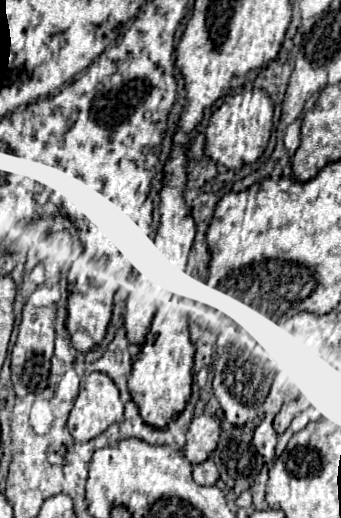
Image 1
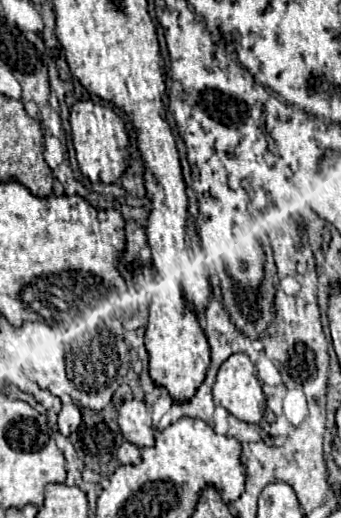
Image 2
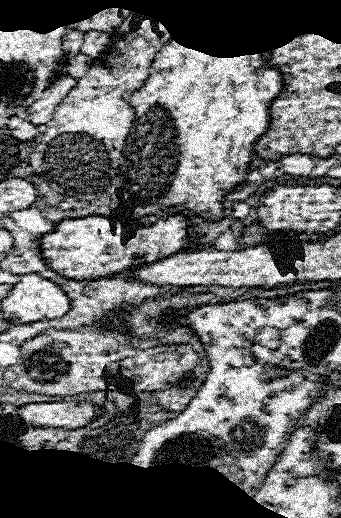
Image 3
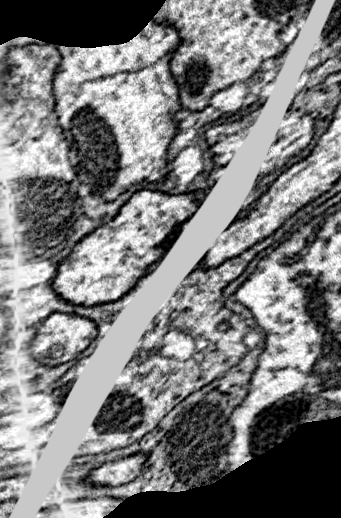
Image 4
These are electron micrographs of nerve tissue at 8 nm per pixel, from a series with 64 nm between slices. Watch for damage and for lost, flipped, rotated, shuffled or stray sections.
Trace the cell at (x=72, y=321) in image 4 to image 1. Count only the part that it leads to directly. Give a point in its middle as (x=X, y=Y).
(x=98, y=404)

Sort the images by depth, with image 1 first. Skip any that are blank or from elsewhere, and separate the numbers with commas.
1, 2, 3, 4

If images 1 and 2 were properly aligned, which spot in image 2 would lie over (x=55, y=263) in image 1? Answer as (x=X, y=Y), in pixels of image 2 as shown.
(x=285, y=256)

